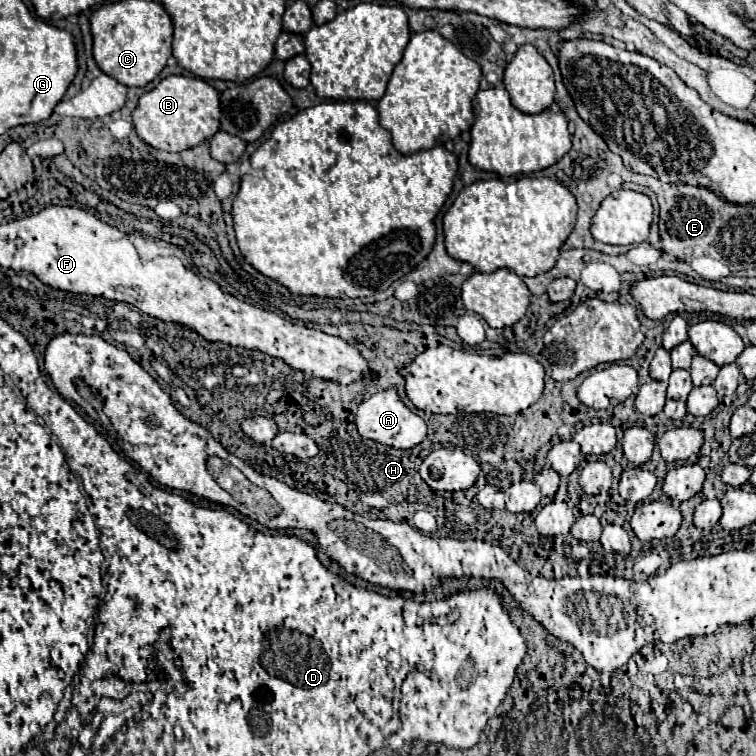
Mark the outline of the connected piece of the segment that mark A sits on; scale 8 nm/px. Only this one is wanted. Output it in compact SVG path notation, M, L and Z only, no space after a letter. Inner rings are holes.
M390 388L390 390L384 390L384 392L378 392L374 394L372 398L364 400L358 410L356 410L356 416L354 416L354 424L356 424L356 430L362 438L368 438L368 440L374 440L374 442L380 442L384 446L392 446L392 448L400 448L400 450L408 450L408 448L414 448L418 446L424 438L426 438L426 422L410 412L402 400L398 398L396 390Z

